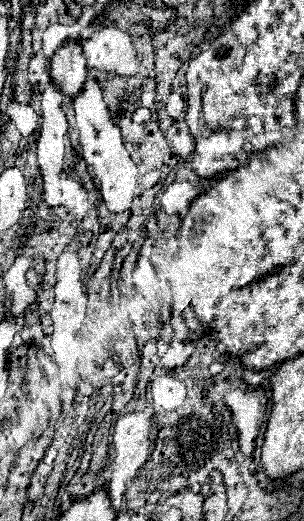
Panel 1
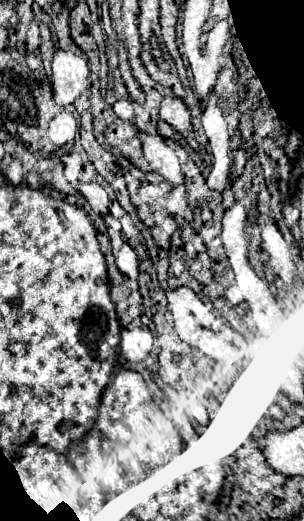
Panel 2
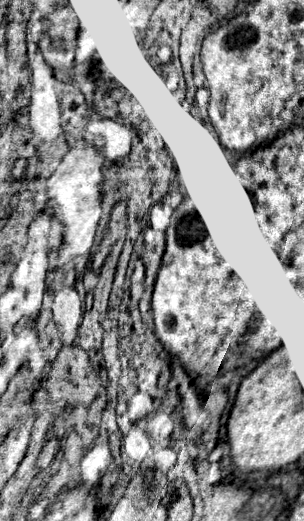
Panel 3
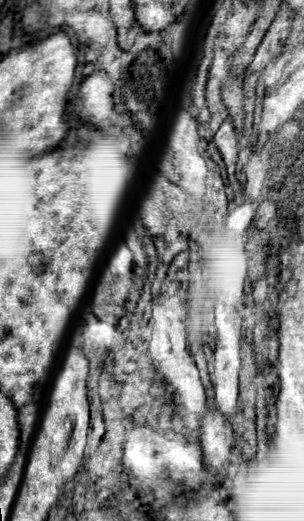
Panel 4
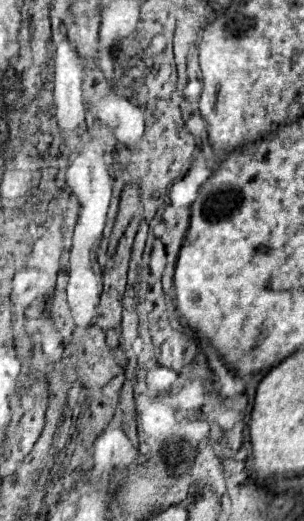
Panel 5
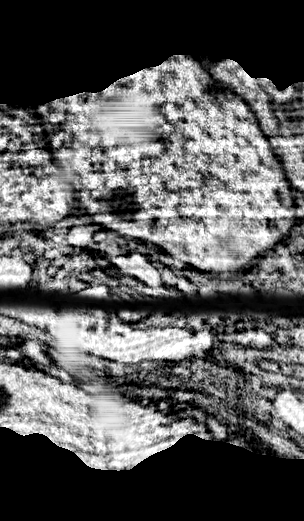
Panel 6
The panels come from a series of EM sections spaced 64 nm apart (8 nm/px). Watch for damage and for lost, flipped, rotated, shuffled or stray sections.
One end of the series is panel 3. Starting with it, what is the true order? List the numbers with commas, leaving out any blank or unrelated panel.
3, 5, 1, 2, 4, 6

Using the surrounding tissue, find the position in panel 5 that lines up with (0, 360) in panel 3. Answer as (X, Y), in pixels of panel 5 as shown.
(11, 342)

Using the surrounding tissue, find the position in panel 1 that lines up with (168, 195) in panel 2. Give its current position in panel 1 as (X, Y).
(77, 311)

